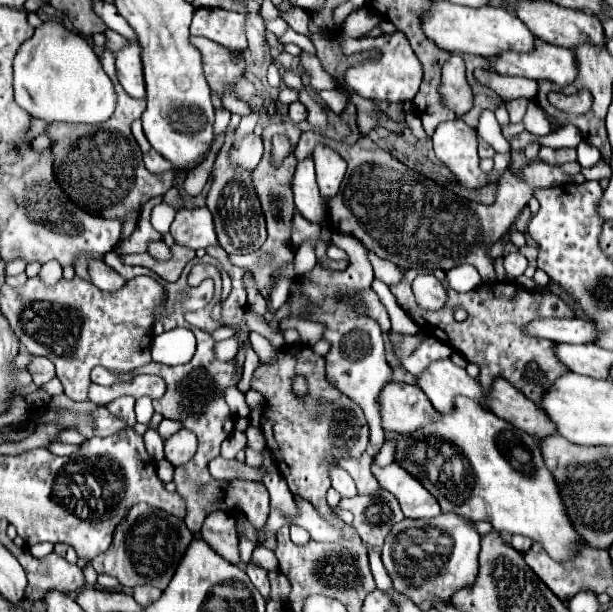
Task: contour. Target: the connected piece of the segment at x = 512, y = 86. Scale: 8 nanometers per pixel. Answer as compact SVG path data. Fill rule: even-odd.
M476 70L474 74L480 82L494 88L494 92L498 92L506 102L512 98L536 98L536 94L538 94L538 82L536 80L512 78L512 76L502 76L502 74L484 72L484 70Z

